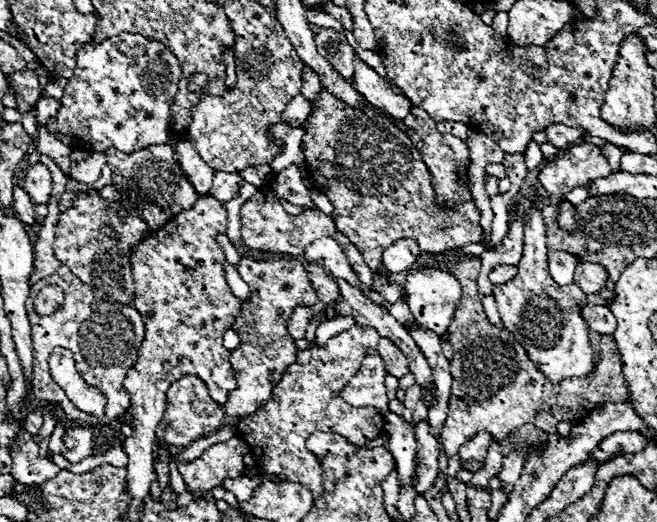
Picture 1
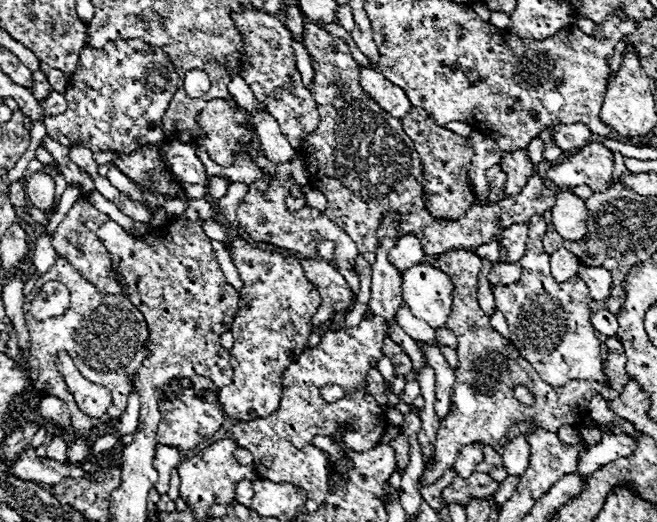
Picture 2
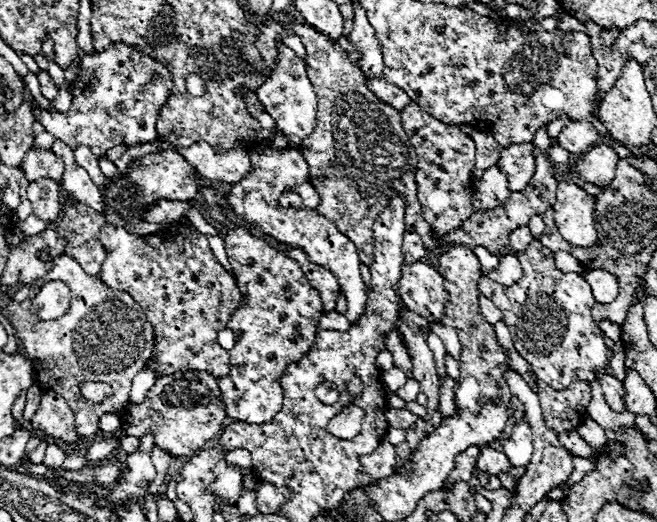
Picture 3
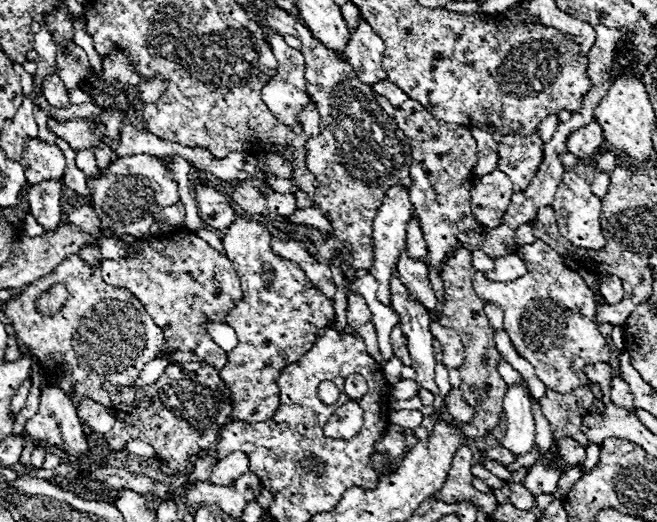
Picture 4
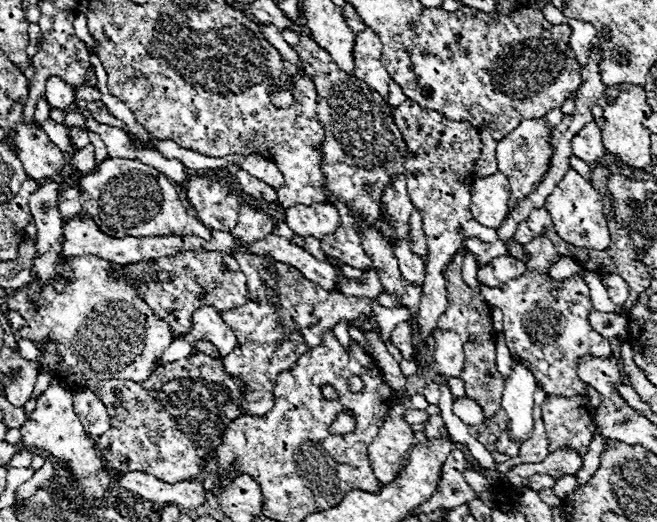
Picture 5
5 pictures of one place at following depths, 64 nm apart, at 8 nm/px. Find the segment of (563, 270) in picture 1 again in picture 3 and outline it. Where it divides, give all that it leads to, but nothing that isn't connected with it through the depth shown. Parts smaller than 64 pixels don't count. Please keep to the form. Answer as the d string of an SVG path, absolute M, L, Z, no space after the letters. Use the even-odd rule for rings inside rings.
M554 252L554 264L560 272L576 272L576 274L584 272L582 264L574 256L570 256L568 252Z

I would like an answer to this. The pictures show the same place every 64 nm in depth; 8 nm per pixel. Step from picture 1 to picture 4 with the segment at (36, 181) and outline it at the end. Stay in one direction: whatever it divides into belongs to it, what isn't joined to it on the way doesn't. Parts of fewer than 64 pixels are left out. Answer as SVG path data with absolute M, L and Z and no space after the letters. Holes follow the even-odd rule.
M42 180L28 188L28 204L30 214L38 220L38 224L50 232L60 226L62 220L62 184L58 180Z

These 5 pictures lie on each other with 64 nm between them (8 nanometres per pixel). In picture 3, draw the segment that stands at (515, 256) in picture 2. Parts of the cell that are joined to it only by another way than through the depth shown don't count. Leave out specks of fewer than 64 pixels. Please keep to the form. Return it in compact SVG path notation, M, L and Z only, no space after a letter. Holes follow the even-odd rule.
M520 226L520 228L516 228L516 230L510 232L508 240L510 240L510 252L512 252L514 256L518 256L518 254L524 252L524 248L530 244L532 232L530 232L528 226Z

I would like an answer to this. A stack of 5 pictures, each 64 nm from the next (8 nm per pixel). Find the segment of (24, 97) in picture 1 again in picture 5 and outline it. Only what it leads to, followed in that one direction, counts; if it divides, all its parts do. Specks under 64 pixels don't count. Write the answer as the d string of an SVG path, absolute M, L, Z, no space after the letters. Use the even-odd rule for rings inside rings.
M50 76L46 80L46 100L52 108L64 110L68 104L74 102L74 94L72 94L72 88L64 80Z

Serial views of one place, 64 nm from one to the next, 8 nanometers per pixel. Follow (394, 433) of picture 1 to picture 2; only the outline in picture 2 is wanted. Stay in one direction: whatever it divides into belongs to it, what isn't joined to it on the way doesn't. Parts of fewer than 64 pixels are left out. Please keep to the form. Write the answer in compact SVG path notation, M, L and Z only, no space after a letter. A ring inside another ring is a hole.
M396 426L396 428L400 430L400 436L394 438L394 440L390 442L390 446L392 446L394 452L396 452L398 472L404 474L404 472L406 472L406 466L410 464L410 442L408 442L408 434L404 432L404 428L402 428L402 426Z

